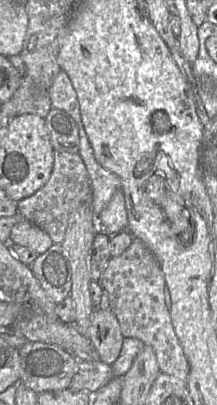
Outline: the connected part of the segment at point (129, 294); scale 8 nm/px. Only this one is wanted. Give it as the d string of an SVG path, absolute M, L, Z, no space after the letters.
M139 239L119 256L111 257L99 282L109 298L110 310L116 316L124 338L136 338L150 345L161 373L186 381L189 364L175 334L165 303L165 278L152 251Z

